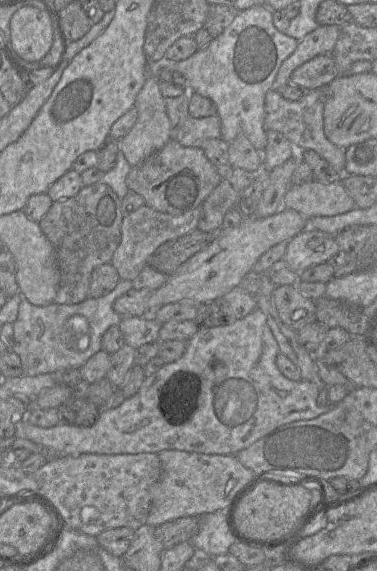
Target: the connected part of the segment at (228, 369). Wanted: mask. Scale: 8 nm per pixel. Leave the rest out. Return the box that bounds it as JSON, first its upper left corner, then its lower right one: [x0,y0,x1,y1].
[16,308,333,455]

